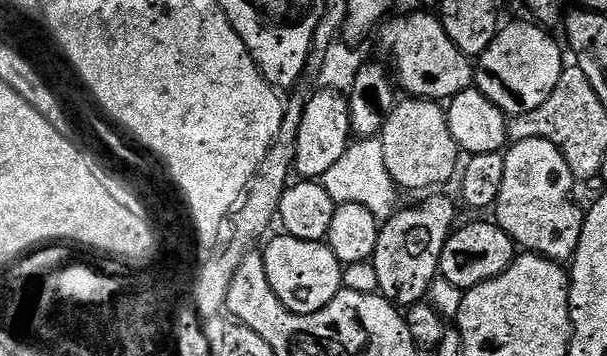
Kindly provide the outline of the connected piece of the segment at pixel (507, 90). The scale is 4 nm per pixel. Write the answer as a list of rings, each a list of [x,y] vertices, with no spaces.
[[[518,20],[507,28],[506,25],[499,27],[488,50],[484,50],[476,60],[474,84],[478,91],[510,118],[528,114],[530,110],[536,110],[547,102],[556,84],[564,77],[563,45],[558,45],[547,29],[526,20]]]

